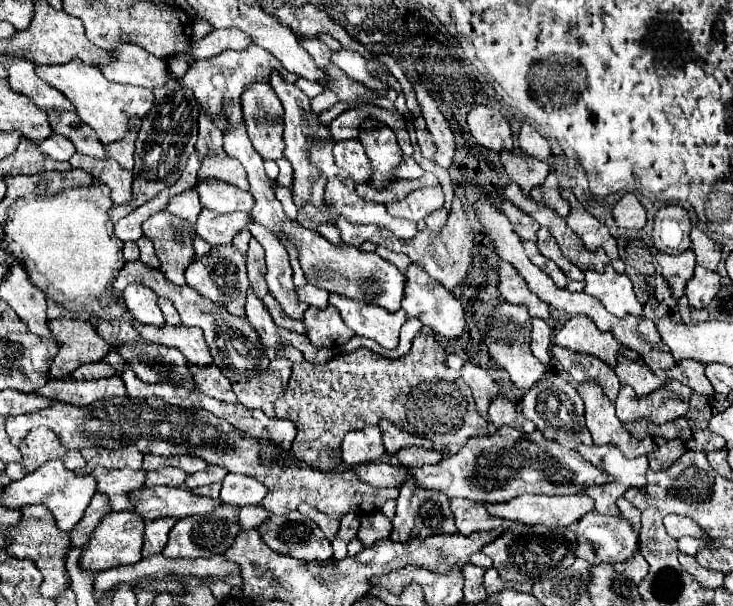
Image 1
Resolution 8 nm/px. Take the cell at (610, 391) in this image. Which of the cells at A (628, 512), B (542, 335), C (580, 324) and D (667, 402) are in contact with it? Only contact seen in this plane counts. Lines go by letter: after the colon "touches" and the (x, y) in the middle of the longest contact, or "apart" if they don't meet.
A: apart
B: touches (550, 352)
C: touches (584, 352)
D: touches (617, 393)

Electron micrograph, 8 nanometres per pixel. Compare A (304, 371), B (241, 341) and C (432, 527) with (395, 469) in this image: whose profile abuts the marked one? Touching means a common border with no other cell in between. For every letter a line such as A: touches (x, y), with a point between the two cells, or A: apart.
A: touches (469, 439)
B: apart
C: touches (426, 488)

